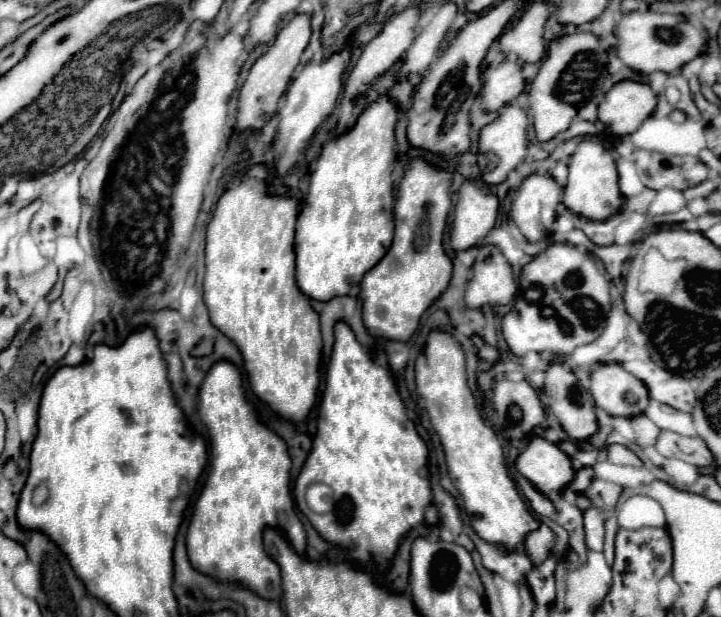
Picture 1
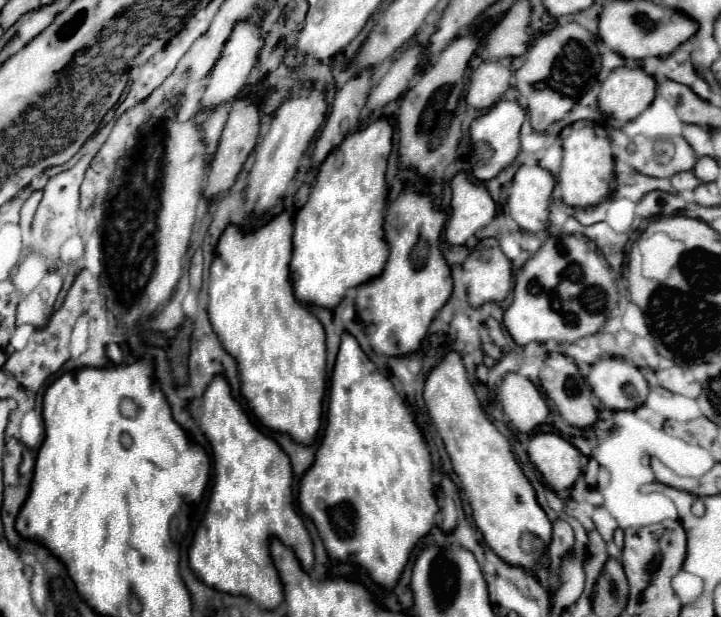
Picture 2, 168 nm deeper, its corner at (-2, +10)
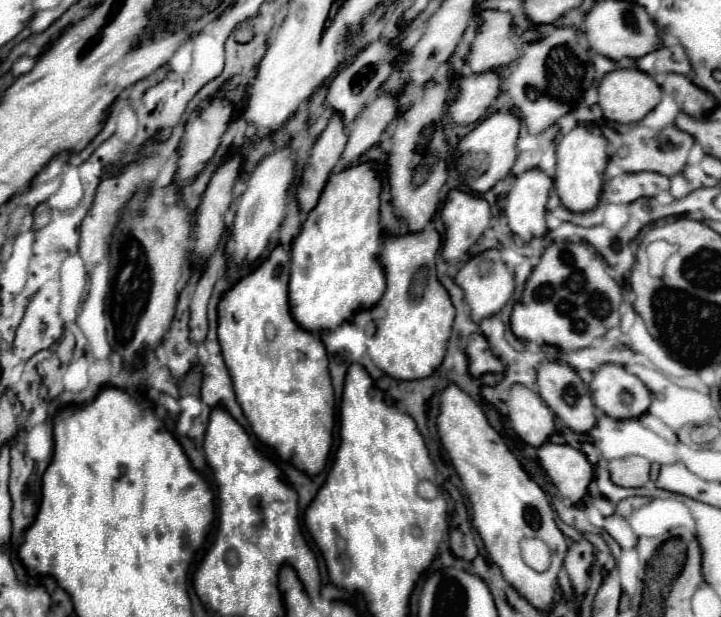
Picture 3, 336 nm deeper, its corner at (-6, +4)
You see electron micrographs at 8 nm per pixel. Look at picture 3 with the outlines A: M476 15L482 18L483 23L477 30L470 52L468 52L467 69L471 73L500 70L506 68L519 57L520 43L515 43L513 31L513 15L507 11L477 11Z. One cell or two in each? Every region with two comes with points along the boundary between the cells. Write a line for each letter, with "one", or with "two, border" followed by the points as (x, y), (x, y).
A: one

